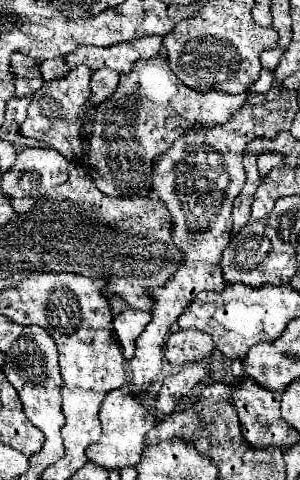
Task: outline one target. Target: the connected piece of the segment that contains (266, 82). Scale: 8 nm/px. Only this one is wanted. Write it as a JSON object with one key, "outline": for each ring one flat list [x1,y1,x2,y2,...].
{"outline":[[262,68,262,74,260,74,258,82,254,84,254,92,262,92,262,94,266,94,272,86,274,86,274,74,272,74,270,70,264,70,264,68]]}

